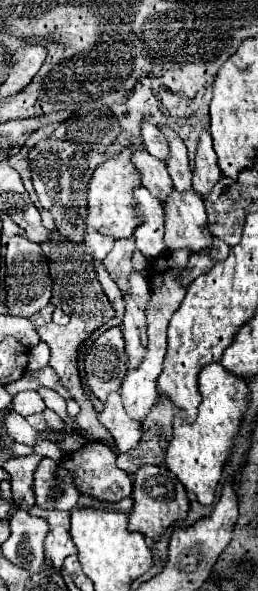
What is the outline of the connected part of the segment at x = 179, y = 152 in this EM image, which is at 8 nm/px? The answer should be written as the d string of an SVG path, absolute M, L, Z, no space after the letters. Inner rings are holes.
M160 127L162 133L166 135L168 139L168 147L170 147L170 153L168 153L168 161L166 161L166 169L174 181L174 187L184 191L184 189L190 189L192 185L192 171L190 171L190 165L188 165L188 155L186 155L186 145L184 141L178 137L178 133L174 133L174 129L170 127Z

